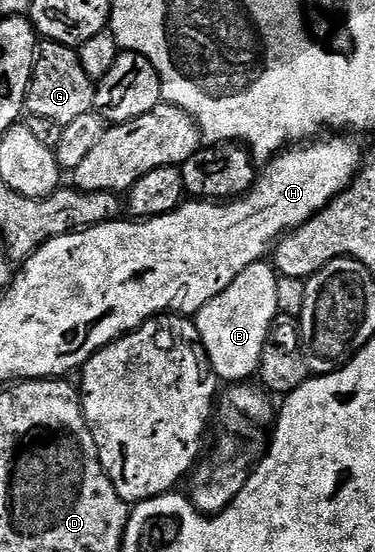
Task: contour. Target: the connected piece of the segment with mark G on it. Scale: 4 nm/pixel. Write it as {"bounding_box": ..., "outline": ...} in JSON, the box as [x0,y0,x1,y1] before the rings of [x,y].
{"bounding_box":[26,39,95,126],"outline":[[[45,39],[37,42],[30,86],[26,92],[26,109],[33,116],[52,119],[60,126],[72,123],[72,119],[80,119],[80,115],[94,109],[95,88],[95,78],[84,71],[75,46]]]}

